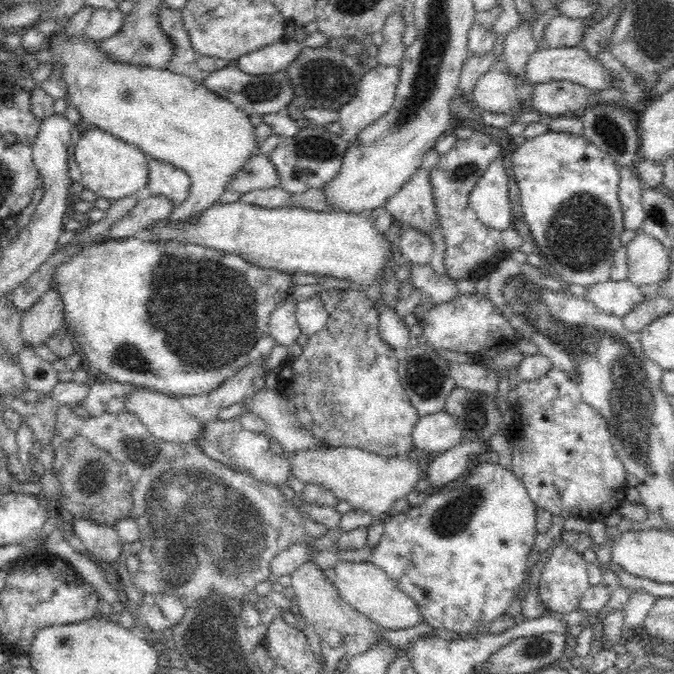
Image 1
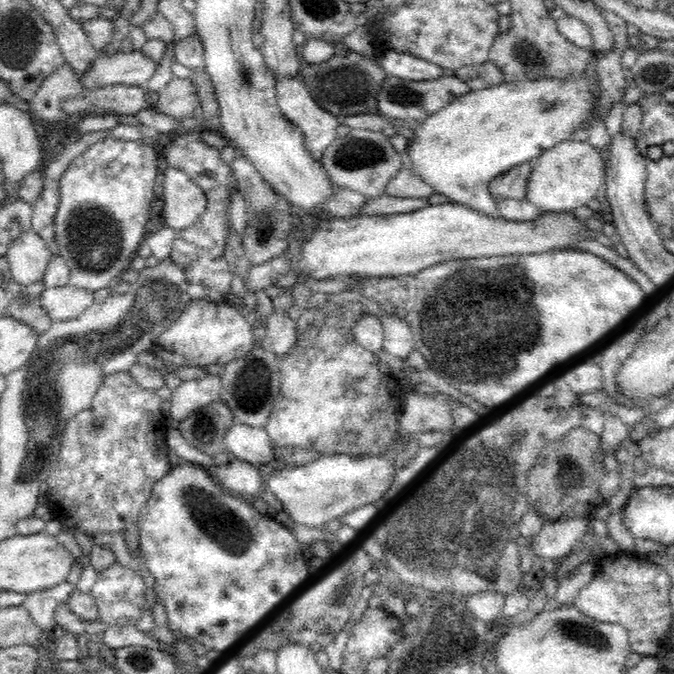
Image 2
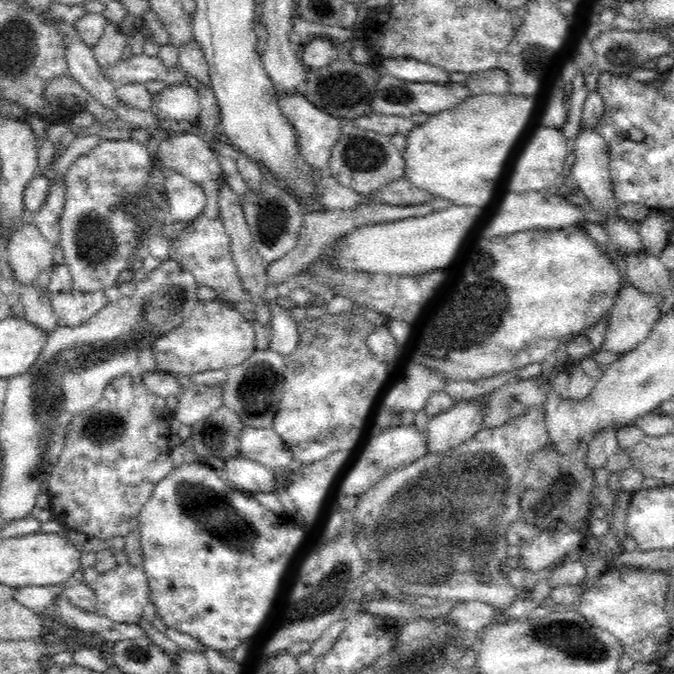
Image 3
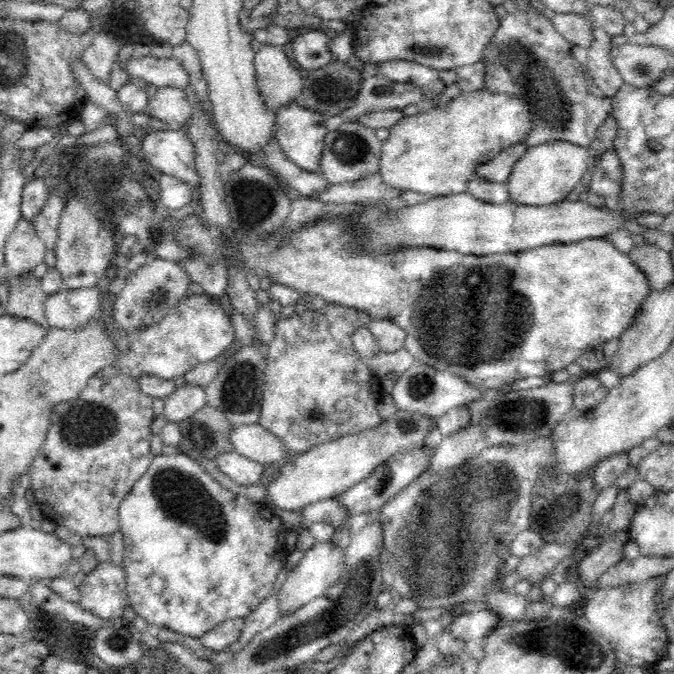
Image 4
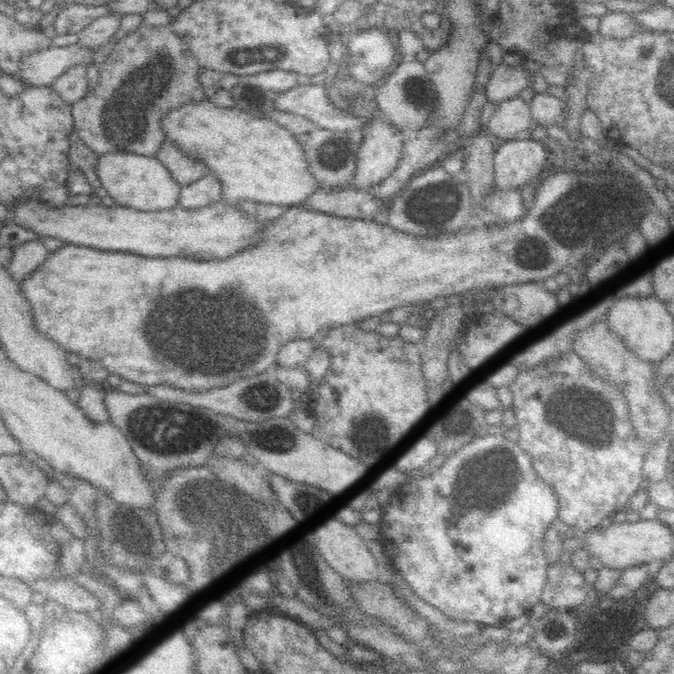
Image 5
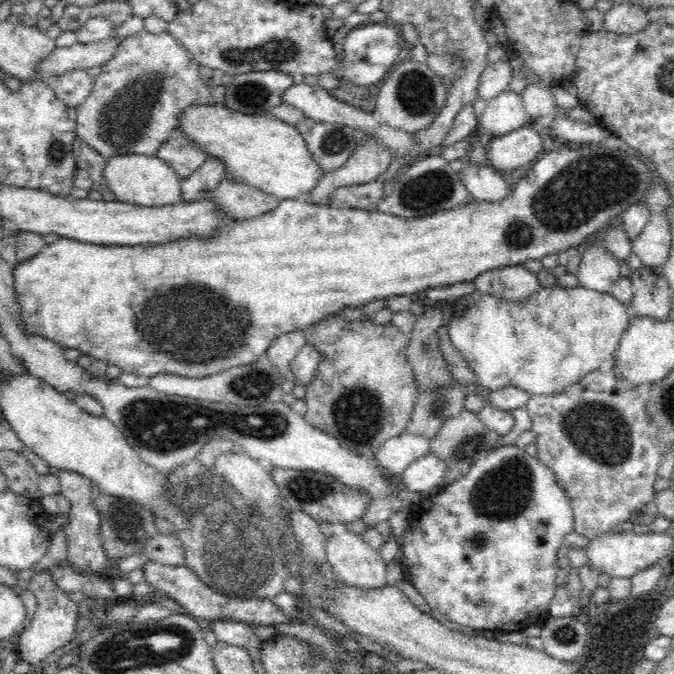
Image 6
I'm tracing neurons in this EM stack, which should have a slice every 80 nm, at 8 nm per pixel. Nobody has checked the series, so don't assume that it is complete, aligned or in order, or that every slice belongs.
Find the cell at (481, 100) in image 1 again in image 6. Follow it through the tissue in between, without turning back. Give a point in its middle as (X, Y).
(506, 113)

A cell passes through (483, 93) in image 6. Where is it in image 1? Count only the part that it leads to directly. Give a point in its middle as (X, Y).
(573, 65)

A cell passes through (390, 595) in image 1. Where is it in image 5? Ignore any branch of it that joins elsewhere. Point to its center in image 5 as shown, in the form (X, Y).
(347, 552)

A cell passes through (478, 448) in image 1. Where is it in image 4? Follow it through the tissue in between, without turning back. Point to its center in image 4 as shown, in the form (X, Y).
(245, 473)

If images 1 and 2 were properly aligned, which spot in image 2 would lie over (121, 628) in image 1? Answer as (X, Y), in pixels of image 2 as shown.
(545, 620)

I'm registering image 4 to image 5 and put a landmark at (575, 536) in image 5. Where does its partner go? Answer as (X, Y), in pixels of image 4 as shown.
(90, 546)

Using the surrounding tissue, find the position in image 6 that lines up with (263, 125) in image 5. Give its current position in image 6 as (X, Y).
(259, 119)

